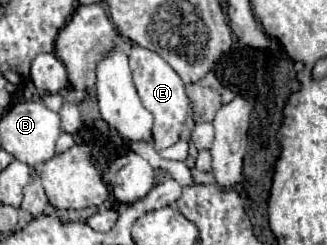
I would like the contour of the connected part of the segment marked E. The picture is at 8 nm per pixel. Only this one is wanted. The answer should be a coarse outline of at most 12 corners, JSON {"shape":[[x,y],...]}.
{"shape":[[128,51],[156,151],[174,145],[188,117],[178,73],[154,51]]}

